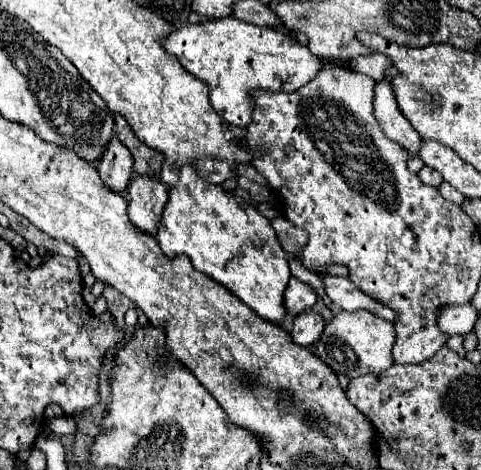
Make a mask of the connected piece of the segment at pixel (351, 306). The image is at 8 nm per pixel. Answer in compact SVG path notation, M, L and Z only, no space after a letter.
M325 276L325 294L331 298L333 304L337 304L341 310L355 312L355 310L367 310L383 320L395 320L395 312L377 300L369 298L365 292L355 288L351 280L339 278L339 276Z

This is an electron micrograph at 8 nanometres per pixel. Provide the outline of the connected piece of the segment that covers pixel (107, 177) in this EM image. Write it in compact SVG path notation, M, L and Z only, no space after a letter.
M117 136L111 138L111 144L107 144L107 152L103 152L103 160L97 164L101 180L115 192L125 192L127 184L133 174L133 158L131 152L117 140Z

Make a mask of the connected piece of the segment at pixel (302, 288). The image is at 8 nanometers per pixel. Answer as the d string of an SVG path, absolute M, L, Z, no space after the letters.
M291 276L283 300L285 300L285 310L287 310L287 314L297 316L297 314L309 310L309 308L315 304L317 296L315 296L315 290L313 290L309 284L305 284L305 282L297 280L295 276Z

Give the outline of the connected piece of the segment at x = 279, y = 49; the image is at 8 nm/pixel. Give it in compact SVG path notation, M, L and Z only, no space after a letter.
M233 16L221 20L209 20L193 26L183 26L165 38L165 50L175 54L185 70L195 78L209 84L211 104L225 122L245 128L253 114L251 90L295 92L319 74L325 64L339 68L351 68L349 60L329 60L313 56L307 46L301 46L289 34L275 28L263 28L245 24Z

